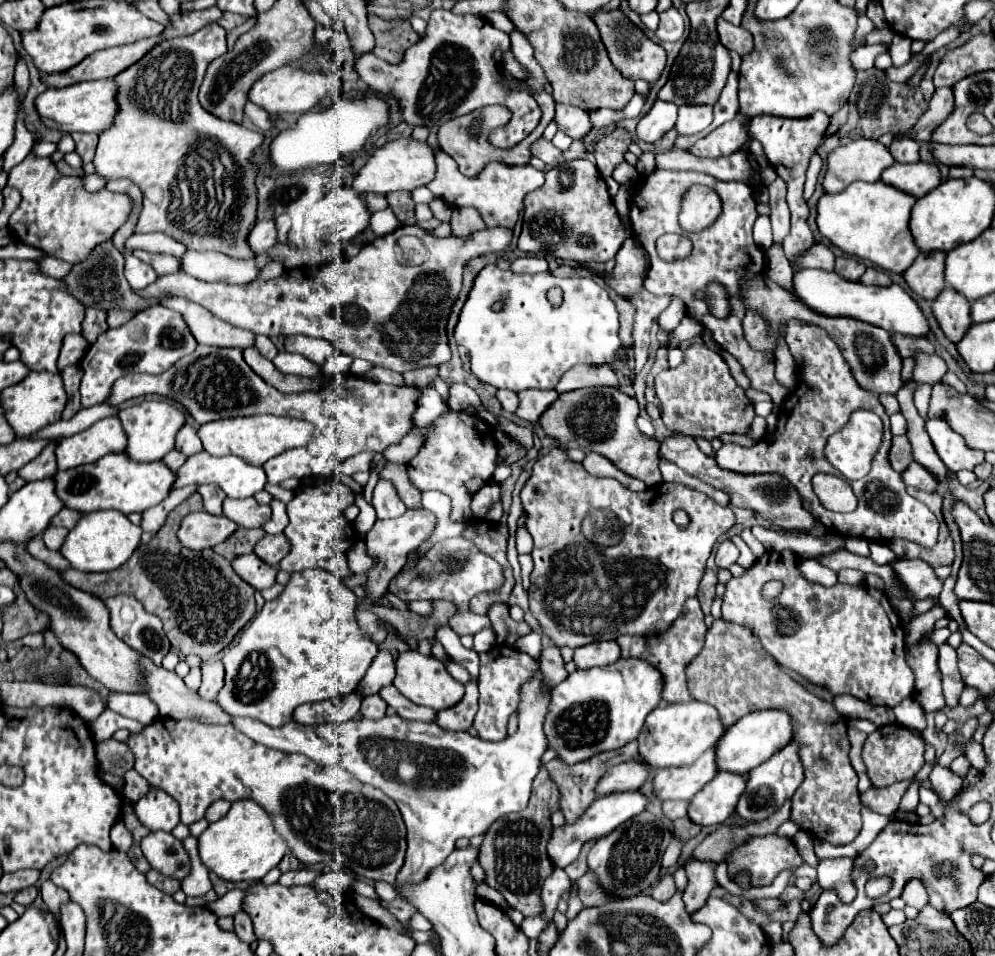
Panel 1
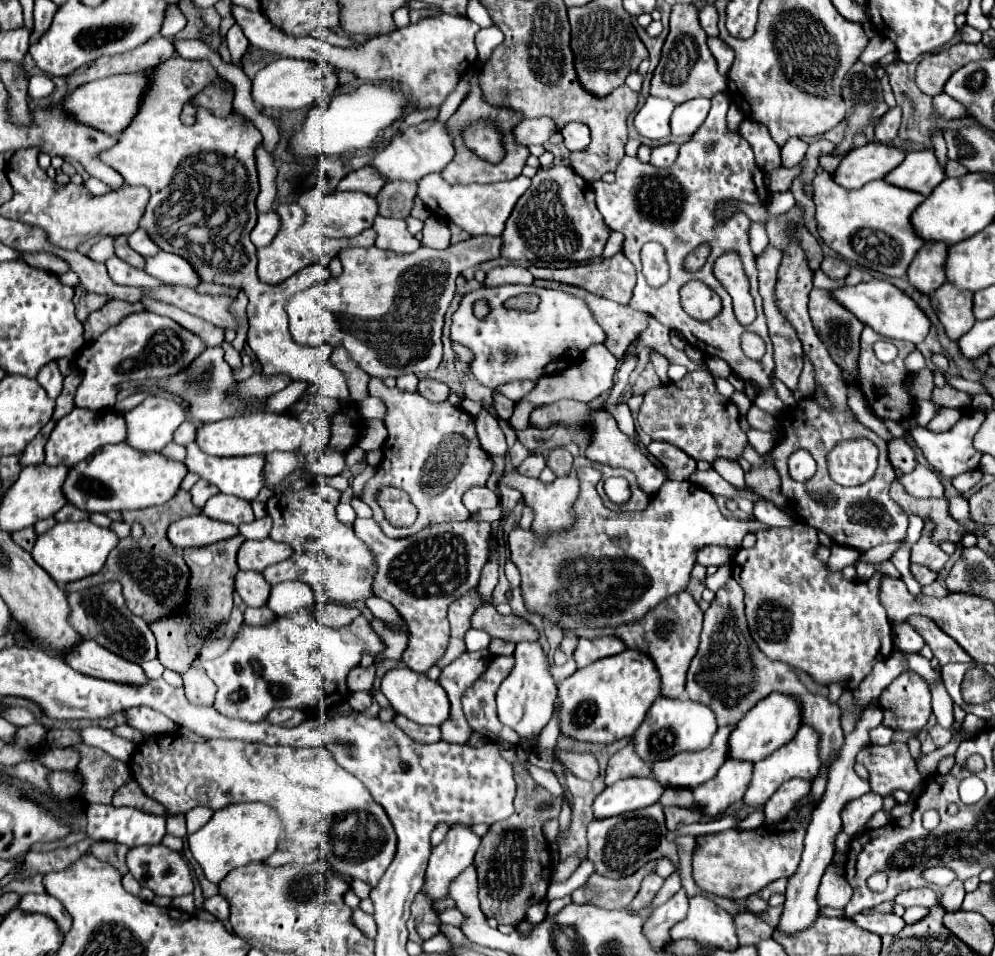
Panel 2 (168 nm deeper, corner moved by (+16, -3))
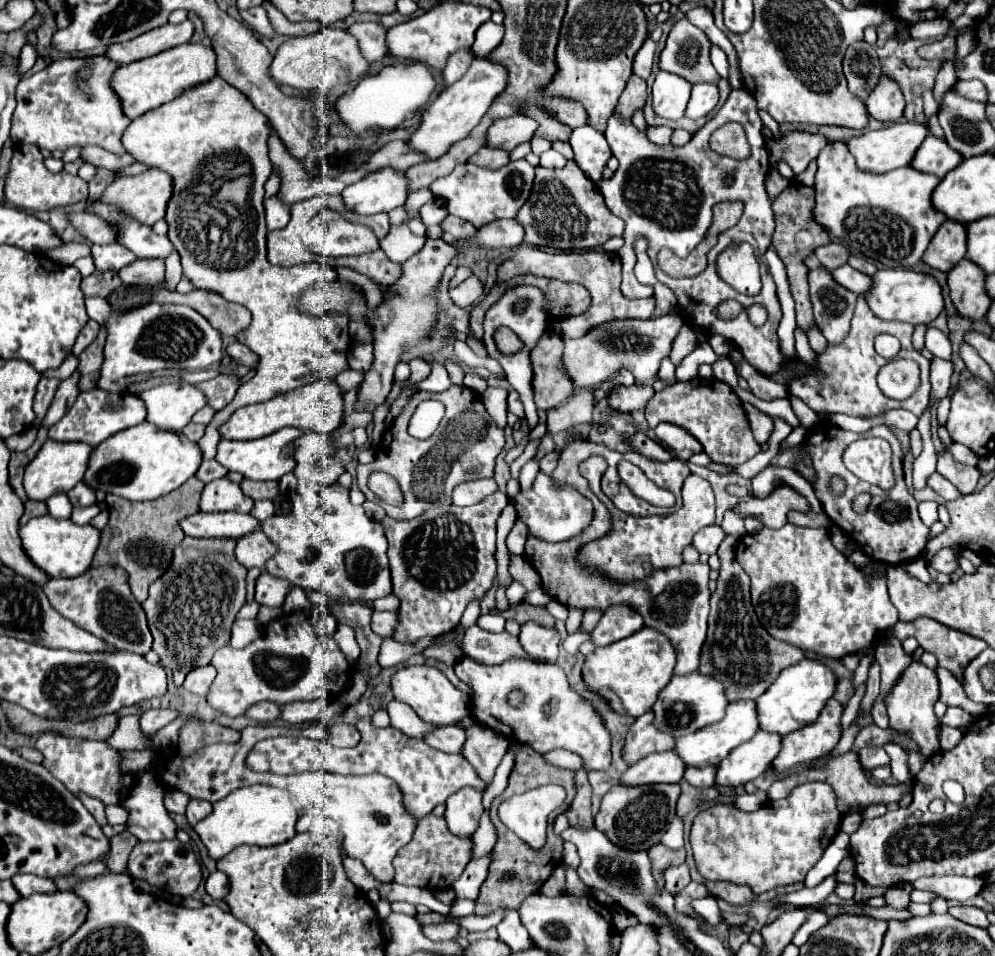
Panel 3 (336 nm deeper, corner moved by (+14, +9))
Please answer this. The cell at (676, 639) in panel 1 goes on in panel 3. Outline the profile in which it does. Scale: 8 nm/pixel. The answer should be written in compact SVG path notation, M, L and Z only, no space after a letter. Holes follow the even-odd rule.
M586 441L570 443L570 447L566 447L560 453L558 467L552 473L552 479L558 485L576 487L582 495L586 495L594 503L594 521L590 523L590 527L580 537L570 539L568 543L542 543L540 539L530 537L526 541L526 559L538 571L538 575L542 579L544 591L548 595L552 595L558 603L566 605L566 607L576 607L580 611L586 611L586 609L592 609L592 607L600 607L602 611L606 611L610 605L618 605L618 603L634 607L644 617L646 627L658 629L674 645L676 657L678 657L674 675L688 675L688 673L692 673L692 671L698 669L700 651L702 651L702 645L706 641L706 629L708 629L706 621L708 621L708 611L710 611L710 605L708 605L708 599L710 599L710 589L708 589L710 567L706 563L690 563L690 569L688 569L688 563L682 563L678 567L666 567L666 569L652 571L646 579L642 579L638 583L620 583L616 579L610 579L600 569L594 569L594 567L578 563L578 555L580 555L582 547L586 543L590 543L590 541L606 537L610 533L610 529L612 529L612 519L610 519L608 509L590 491L588 481L578 471L578 465L584 459L592 457L592 455L600 455L606 461L614 462L608 463L606 473L602 476L601 487L602 491L606 493L614 505L618 509L622 509L623 512L637 516L665 515L667 512L672 513L676 511L678 506L682 505L682 483L684 483L686 475L690 475L690 469L686 467L684 461L672 459L672 463L654 463L654 461L650 461L650 459L638 455L638 453L626 453L626 455L622 455L618 451L612 451L612 449L608 449L608 447L600 445L600 443L592 443L592 441L588 441L588 443ZM624 457L626 457L626 461L634 463L636 467L640 467L646 473L646 477L650 481L654 481L658 487L672 491L676 496L676 505L668 510L664 510L634 496L634 493L618 477L617 466Z

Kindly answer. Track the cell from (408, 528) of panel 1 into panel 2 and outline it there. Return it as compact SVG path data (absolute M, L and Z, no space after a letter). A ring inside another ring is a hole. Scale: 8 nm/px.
M370 379L368 391L370 395L384 399L388 407L388 415L384 419L388 427L388 439L382 447L384 459L378 465L376 475L366 483L362 493L362 501L366 501L372 507L374 519L380 521L384 535L392 539L404 539L420 533L428 525L468 519L470 513L462 505L462 495L470 487L486 485L494 467L492 457L486 451L482 451L478 443L478 437L474 431L474 417L470 417L460 407L452 407L448 401L430 403L418 393L404 393L396 387L394 389L384 387L380 379ZM430 479L436 479L436 481L432 483ZM384 487L410 489L410 493L418 493L418 495L412 495L412 501L418 509L418 519L412 527L400 529L390 525L384 519L384 513L376 503L378 493Z

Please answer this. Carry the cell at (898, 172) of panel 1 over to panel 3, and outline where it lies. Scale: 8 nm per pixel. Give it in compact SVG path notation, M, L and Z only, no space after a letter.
M928 135L926 141L920 145L920 149L912 161L912 167L918 171L938 175L942 179L960 161L962 161L962 155L958 155L958 151L950 149L950 145L944 139Z

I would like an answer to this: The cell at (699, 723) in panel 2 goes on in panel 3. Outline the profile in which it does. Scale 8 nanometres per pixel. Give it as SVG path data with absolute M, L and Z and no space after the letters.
M690 673L690 675L674 675L672 681L662 689L658 695L658 701L654 703L654 715L656 715L656 727L674 739L680 739L682 735L690 735L702 727L708 727L712 723L718 723L726 715L726 689L718 679L702 673Z

